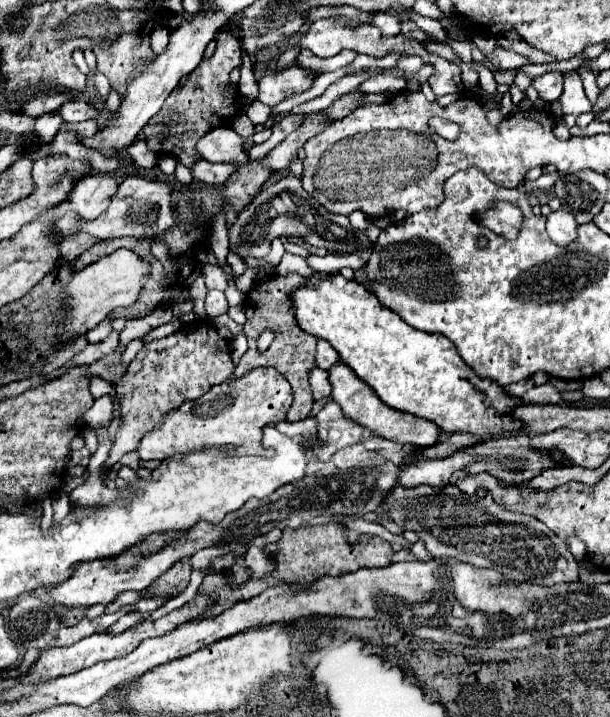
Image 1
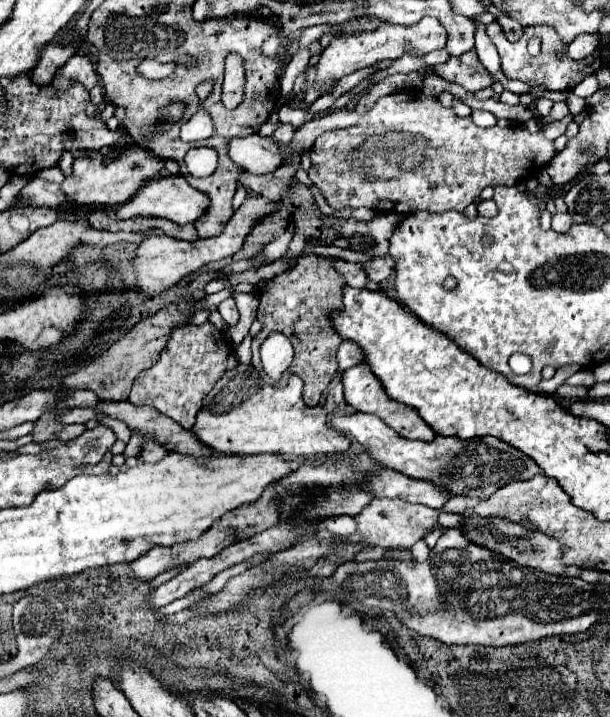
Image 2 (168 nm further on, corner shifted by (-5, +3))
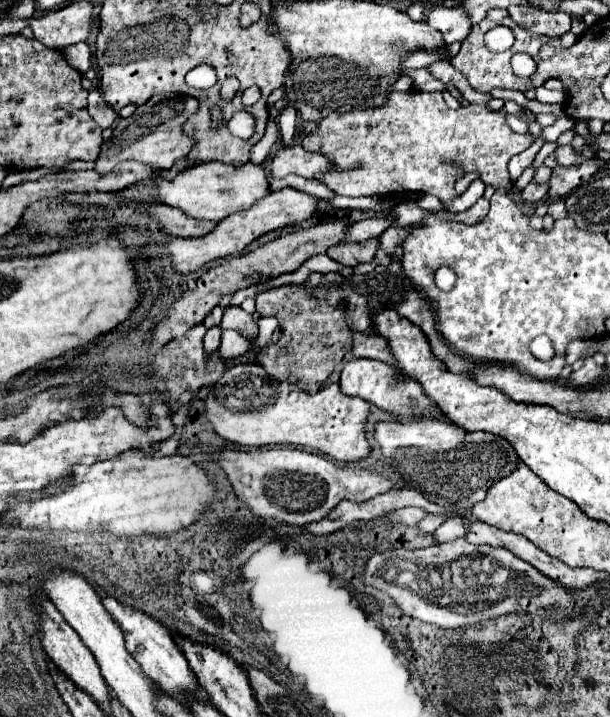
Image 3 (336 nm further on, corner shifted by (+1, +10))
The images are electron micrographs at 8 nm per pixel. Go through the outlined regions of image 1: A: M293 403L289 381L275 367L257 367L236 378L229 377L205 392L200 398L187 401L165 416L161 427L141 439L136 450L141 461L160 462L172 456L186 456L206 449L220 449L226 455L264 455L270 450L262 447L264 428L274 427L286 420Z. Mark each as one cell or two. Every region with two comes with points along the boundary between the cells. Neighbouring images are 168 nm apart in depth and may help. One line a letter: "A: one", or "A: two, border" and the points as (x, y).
A: one

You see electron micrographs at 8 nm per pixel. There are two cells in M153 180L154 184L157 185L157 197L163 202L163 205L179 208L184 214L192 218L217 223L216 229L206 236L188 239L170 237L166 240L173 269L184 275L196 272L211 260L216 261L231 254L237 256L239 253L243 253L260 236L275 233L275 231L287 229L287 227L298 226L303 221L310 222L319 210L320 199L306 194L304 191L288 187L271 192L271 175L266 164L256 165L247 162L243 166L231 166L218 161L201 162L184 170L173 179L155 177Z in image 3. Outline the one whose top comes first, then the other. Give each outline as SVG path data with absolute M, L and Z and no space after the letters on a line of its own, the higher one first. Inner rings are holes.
M223 162L197 163L176 175L173 179L153 178L157 185L157 197L163 205L179 208L192 218L211 222L221 222L232 214L251 209L271 193L271 175L266 164L250 162L243 166L231 166Z
M291 187L282 188L271 192L269 196L263 198L263 201L251 206L251 209L224 218L223 221L217 223L216 229L206 236L188 239L170 237L166 240L166 247L171 255L173 269L184 275L190 274L203 268L211 260L216 261L231 254L237 256L248 249L248 246L260 236L298 226L303 221L312 221L319 210L319 201L319 198L306 194L304 191Z

